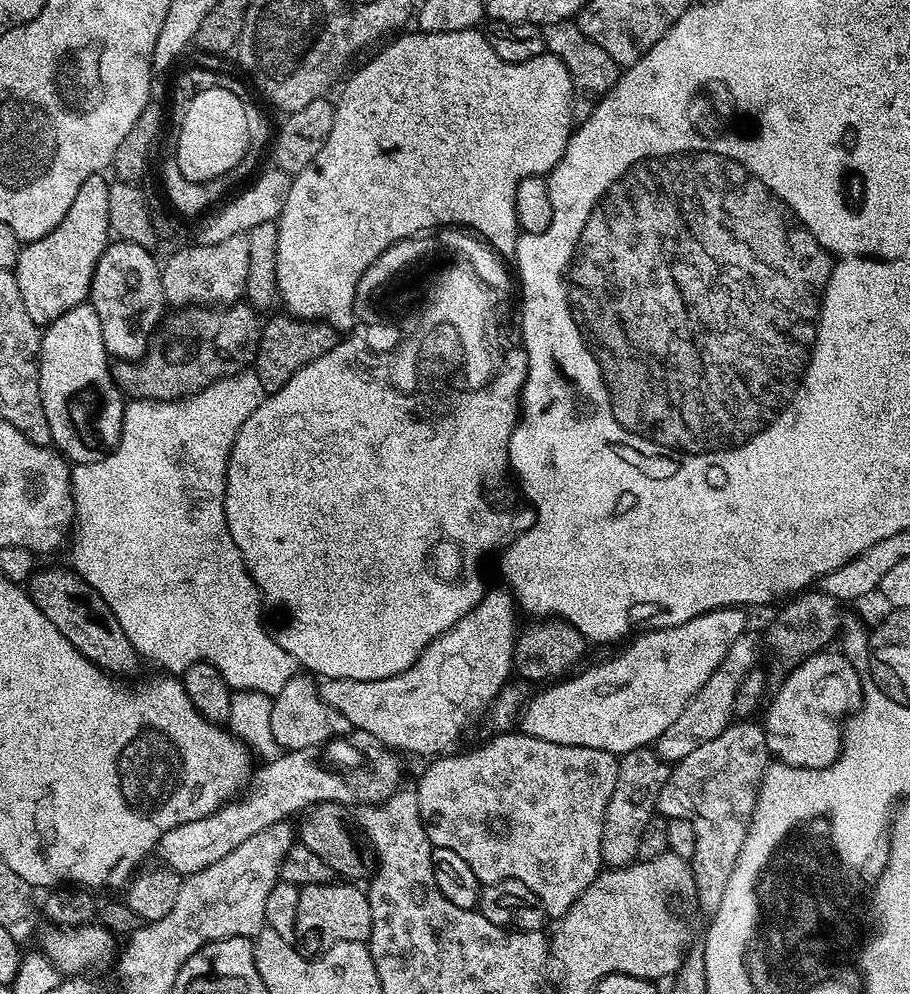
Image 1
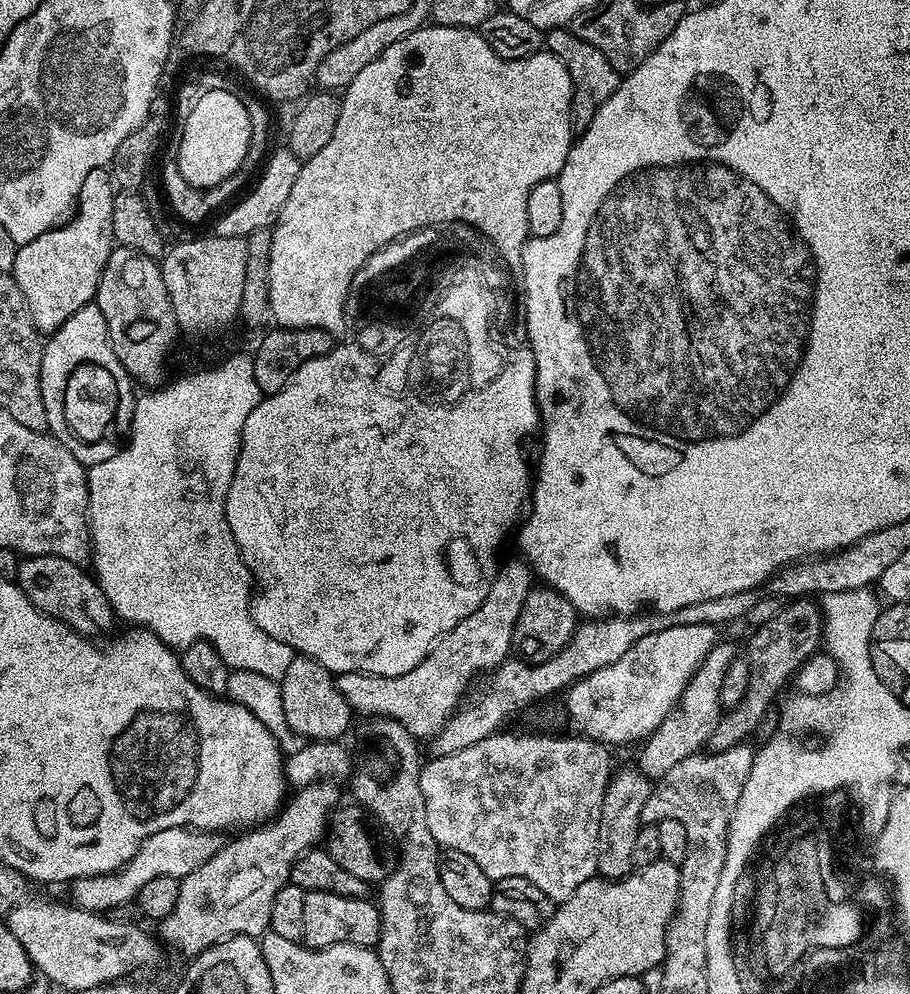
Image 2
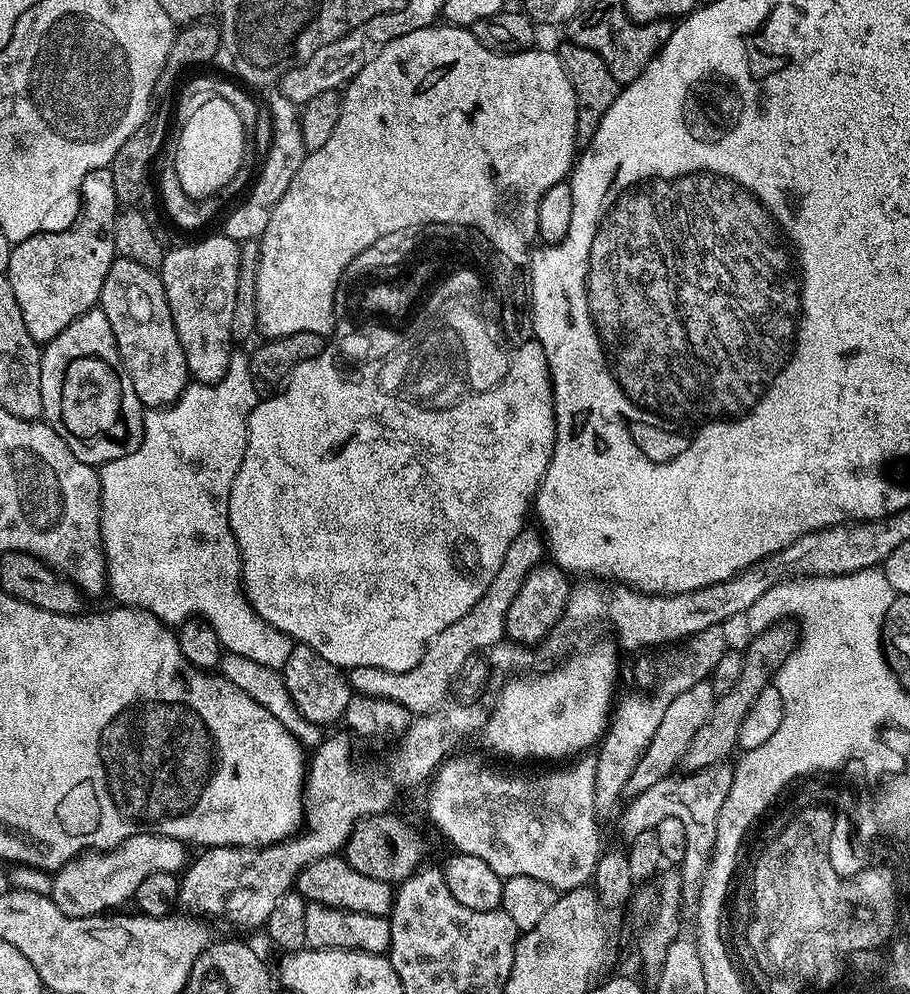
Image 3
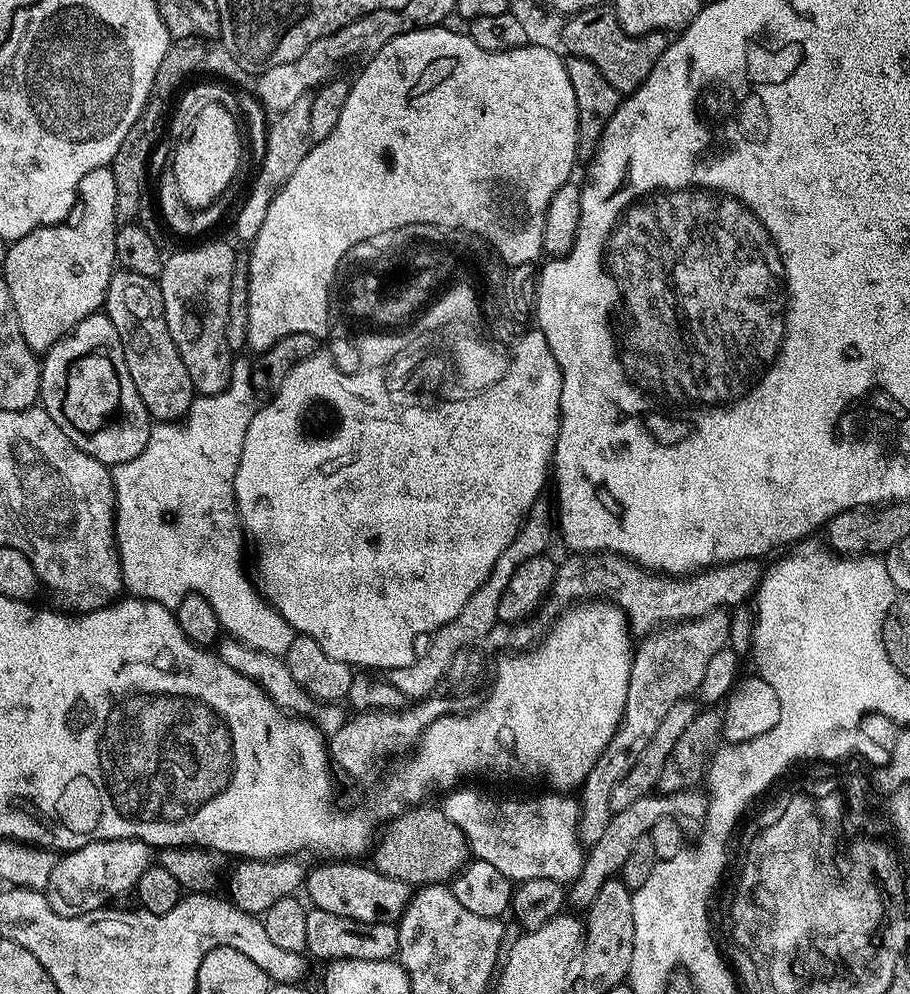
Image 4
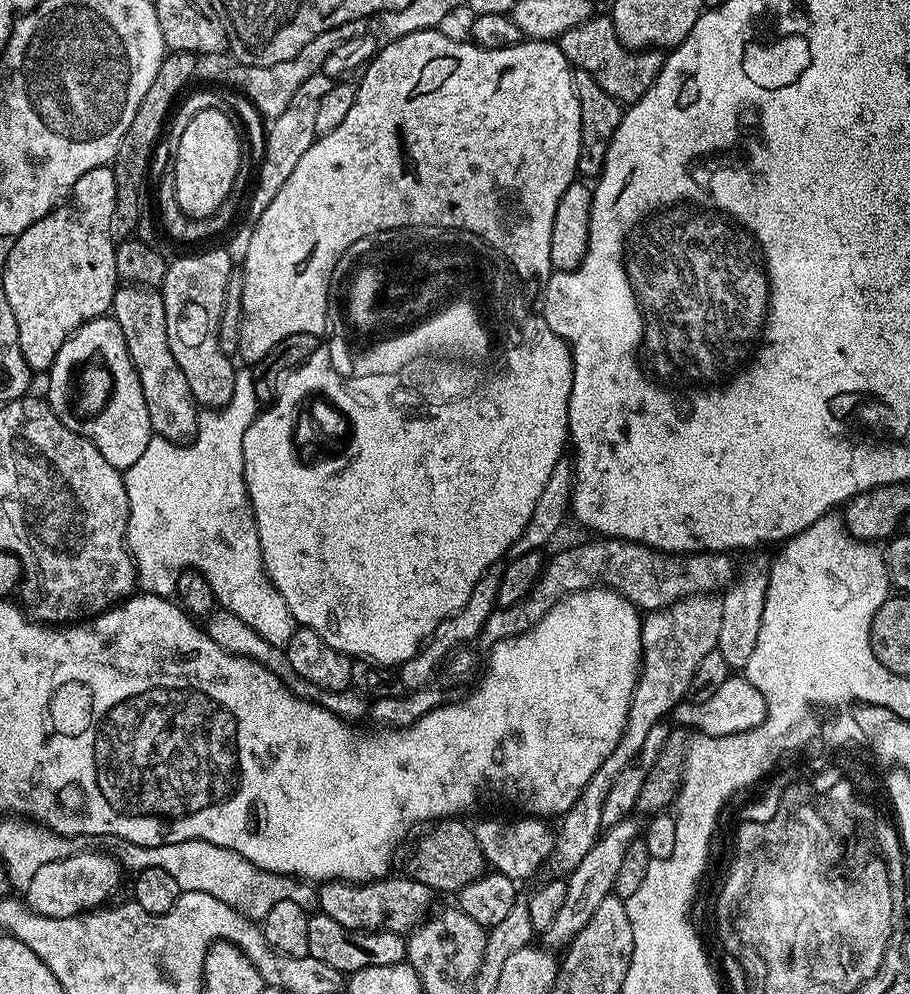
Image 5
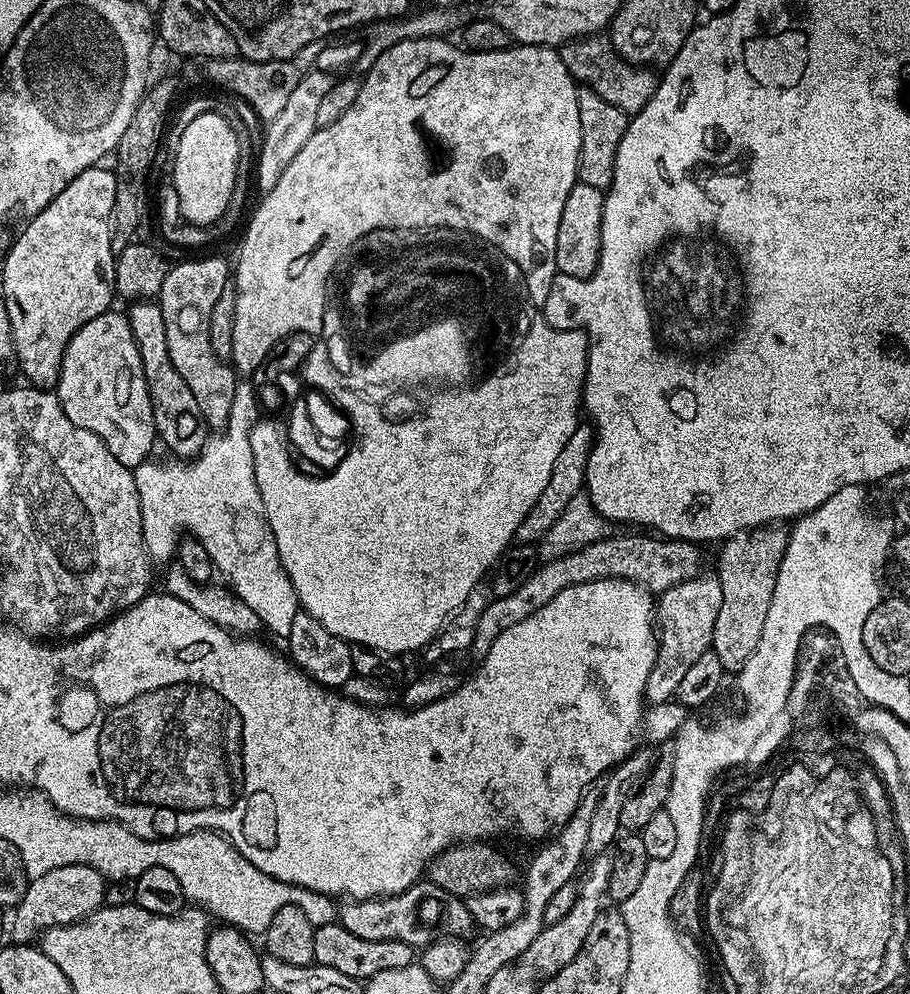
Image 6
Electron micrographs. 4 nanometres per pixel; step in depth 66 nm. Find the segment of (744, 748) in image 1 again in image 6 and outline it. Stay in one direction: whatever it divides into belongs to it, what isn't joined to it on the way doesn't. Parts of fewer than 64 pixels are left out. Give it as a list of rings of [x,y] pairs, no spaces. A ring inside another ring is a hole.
[[[611,855],[593,856],[583,865],[578,876],[578,887],[574,906],[570,906],[570,914],[553,924],[545,924],[544,928],[530,942],[530,950],[526,950],[522,957],[522,964],[528,972],[540,978],[553,976],[566,962],[574,962],[574,954],[582,950],[582,942],[586,942],[586,934],[590,934],[590,926],[594,926],[594,918],[605,907],[608,887],[610,886],[610,866],[612,865]]]

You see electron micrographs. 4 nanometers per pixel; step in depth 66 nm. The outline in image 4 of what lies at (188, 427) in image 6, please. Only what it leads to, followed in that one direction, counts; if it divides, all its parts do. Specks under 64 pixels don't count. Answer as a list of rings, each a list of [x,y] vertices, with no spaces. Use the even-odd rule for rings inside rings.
[[[115,271],[106,290],[103,311],[110,322],[114,322],[114,330],[118,330],[126,370],[130,370],[130,378],[134,378],[138,398],[142,398],[149,417],[156,422],[183,420],[198,393],[192,387],[190,374],[186,374],[186,366],[182,363],[182,354],[178,354],[178,346],[174,346],[174,338],[170,338],[159,283],[146,274]]]

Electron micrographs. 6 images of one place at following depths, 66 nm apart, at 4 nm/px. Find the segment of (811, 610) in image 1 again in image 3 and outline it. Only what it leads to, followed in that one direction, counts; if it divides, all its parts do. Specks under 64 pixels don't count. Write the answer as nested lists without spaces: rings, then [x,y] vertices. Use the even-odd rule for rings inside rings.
[[[781,622],[763,628],[761,632],[751,637],[745,648],[742,648],[742,674],[738,674],[738,682],[734,682],[734,690],[715,697],[710,710],[708,723],[694,734],[686,752],[682,754],[679,767],[684,772],[697,772],[715,764],[723,764],[728,755],[736,748],[736,739],[744,728],[744,719],[752,708],[752,703],[760,696],[764,687],[769,687],[770,678],[775,677],[777,670],[784,665],[785,660],[798,643],[798,628],[795,623]]]

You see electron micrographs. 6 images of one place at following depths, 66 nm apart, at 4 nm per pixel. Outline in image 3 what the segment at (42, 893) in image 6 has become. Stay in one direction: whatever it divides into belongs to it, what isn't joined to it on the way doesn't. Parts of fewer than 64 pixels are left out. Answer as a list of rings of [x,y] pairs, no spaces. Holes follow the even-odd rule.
[[[139,832],[118,848],[88,850],[55,869],[51,898],[67,916],[98,916],[111,913],[119,904],[135,897],[138,886],[159,872],[179,873],[189,863],[189,849],[183,840],[159,836],[157,832]]]

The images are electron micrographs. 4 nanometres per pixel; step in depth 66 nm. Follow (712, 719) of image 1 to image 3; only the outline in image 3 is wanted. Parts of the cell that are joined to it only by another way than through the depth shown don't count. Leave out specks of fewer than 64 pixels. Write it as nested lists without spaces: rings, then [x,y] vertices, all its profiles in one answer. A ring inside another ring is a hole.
[[[705,680],[695,683],[689,690],[683,691],[674,698],[662,714],[661,724],[654,730],[654,735],[650,744],[646,748],[646,753],[638,760],[638,765],[630,774],[630,779],[624,787],[624,796],[631,798],[637,796],[644,790],[650,789],[655,783],[671,775],[679,765],[682,754],[686,752],[686,747],[690,744],[694,734],[708,723],[710,710],[713,708],[715,696],[711,681]]]

